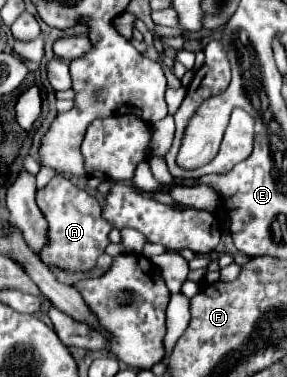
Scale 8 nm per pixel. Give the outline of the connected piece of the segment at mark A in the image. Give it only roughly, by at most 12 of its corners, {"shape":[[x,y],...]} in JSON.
{"shape":[[55,177],[37,189],[41,261],[91,271],[111,243],[99,201]]}

